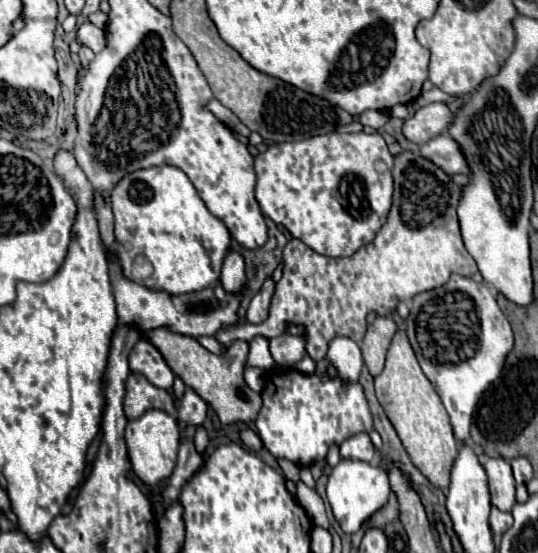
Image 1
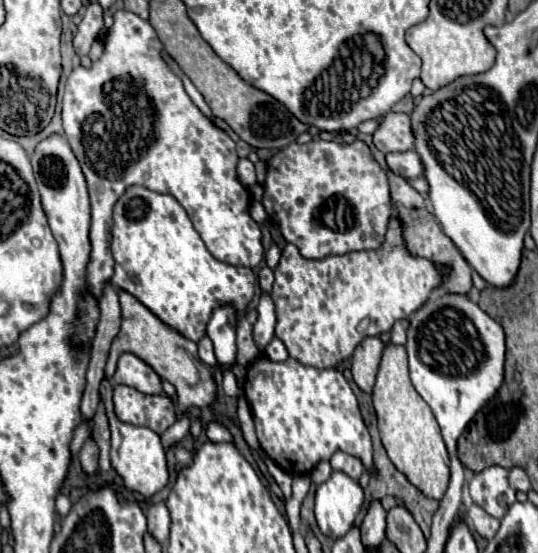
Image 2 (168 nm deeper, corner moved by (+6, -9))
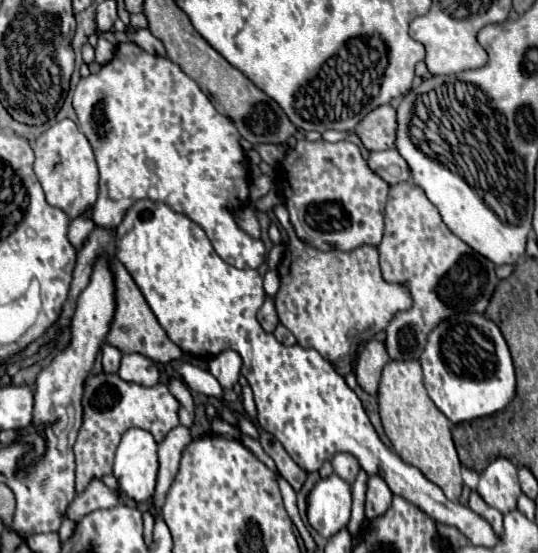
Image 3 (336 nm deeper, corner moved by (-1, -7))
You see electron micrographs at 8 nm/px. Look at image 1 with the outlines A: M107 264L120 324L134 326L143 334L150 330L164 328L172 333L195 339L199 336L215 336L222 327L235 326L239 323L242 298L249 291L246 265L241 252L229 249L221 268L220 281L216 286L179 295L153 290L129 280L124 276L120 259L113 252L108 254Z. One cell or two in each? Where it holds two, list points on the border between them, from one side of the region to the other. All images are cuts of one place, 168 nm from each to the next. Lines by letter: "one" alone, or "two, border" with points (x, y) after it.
A: two, border (245, 279), (242, 285), (233, 291), (226, 290), (219, 282)

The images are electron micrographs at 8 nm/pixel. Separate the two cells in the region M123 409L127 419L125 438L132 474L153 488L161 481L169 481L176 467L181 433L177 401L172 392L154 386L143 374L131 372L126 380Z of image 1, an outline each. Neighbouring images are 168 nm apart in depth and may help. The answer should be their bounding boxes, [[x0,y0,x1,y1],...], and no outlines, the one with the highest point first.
[[123,372,178,421],[125,410,180,488]]

